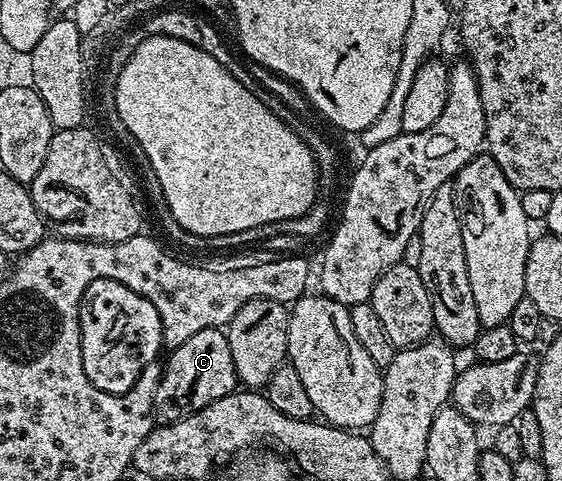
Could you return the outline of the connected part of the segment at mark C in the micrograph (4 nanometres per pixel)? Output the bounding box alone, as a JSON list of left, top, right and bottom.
[152,328,238,425]

